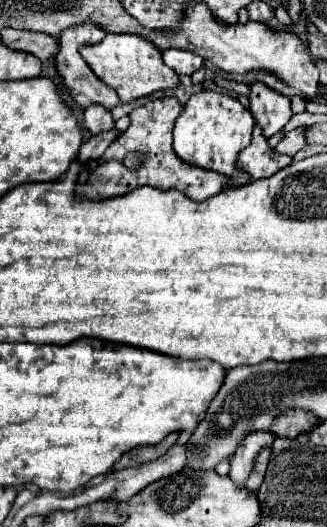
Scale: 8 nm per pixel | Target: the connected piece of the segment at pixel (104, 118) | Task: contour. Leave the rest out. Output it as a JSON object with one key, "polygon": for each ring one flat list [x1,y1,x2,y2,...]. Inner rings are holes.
{"polygon":[[89,105,85,109,85,117,83,117,83,125,89,133,97,135,97,133,103,133,103,131,109,131,115,127,115,121,113,121,113,115,109,109,105,109,103,105]]}

